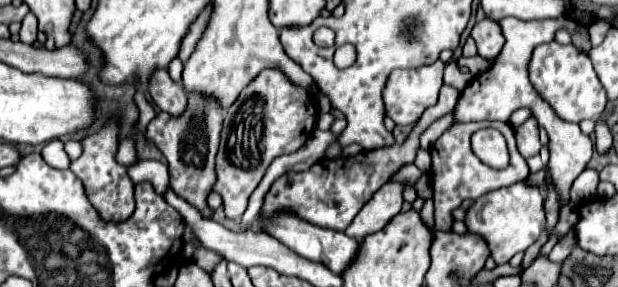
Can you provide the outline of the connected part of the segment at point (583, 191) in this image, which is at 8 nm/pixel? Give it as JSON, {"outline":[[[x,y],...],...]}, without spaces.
{"outline":[[[586,168],[572,184],[570,188],[570,200],[580,206],[588,200],[594,200],[598,194],[596,194],[596,188],[598,188],[598,172],[592,170],[592,168]]]}

